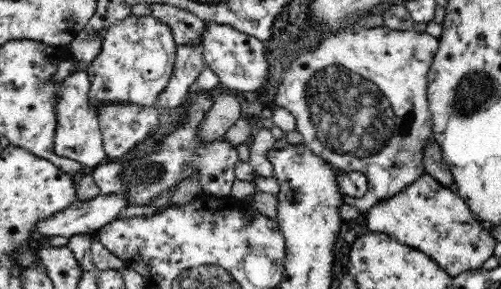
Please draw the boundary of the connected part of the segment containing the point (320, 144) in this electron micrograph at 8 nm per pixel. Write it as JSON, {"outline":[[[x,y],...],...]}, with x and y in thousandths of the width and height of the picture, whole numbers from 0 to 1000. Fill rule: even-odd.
{"outline":[[[711,76],[707,90],[683,97],[673,111],[657,114],[643,145],[631,152],[617,173],[603,173],[599,190],[583,211],[583,221],[571,246],[567,273],[555,301],[555,318],[549,332],[549,363],[565,370],[583,388],[591,408],[595,450],[605,474],[603,495],[627,533],[643,543],[647,561],[655,561],[659,578],[671,588],[671,602],[681,606],[685,595],[719,592],[733,616],[735,654],[723,682],[685,678],[687,702],[707,709],[717,723],[719,744],[731,744],[735,727],[749,713],[754,699],[778,689],[796,661],[802,661],[810,644],[816,644],[828,619],[834,619],[848,592],[844,567],[844,522],[848,519],[848,488],[862,478],[864,419],[858,398],[858,381],[852,360],[852,308],[856,242],[866,215],[870,173],[876,159],[876,131],[870,131],[852,111],[830,111],[828,104],[786,107],[776,104],[770,90],[747,97],[731,97],[719,76]]]}

